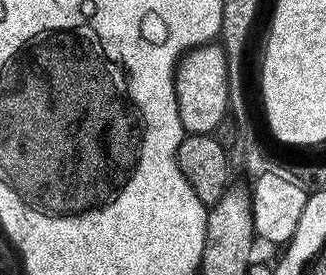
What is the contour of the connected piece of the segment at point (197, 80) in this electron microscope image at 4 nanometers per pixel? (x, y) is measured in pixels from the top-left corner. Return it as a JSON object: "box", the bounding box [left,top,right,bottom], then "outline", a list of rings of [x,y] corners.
{"box":[174,44,231,135],"outline":[[[218,44],[200,46],[191,49],[186,57],[178,63],[178,76],[174,79],[178,103],[180,104],[180,120],[184,124],[187,135],[213,135],[214,130],[222,126],[231,113],[229,94],[229,61],[223,47]]]}

